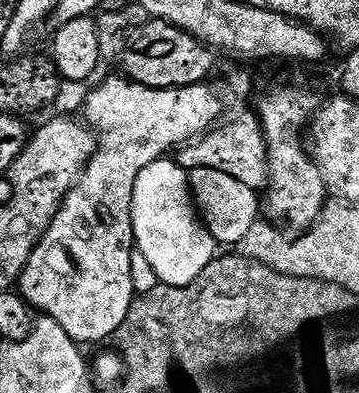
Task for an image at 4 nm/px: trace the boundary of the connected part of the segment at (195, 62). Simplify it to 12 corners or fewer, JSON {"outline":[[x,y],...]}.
{"outline":[[154,21],[120,58],[137,85],[203,84],[215,50]]}

